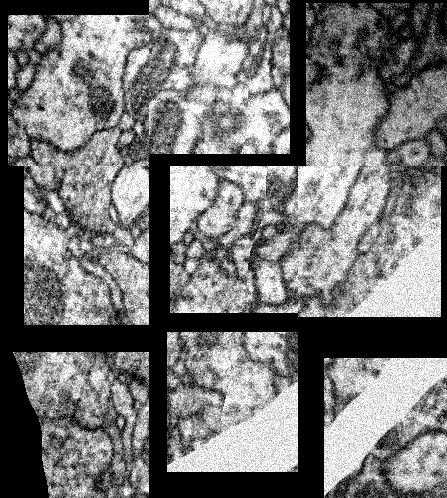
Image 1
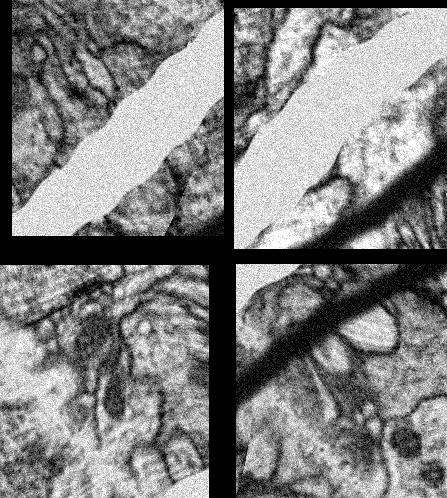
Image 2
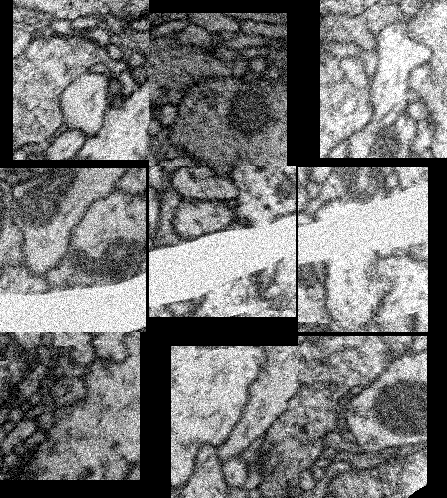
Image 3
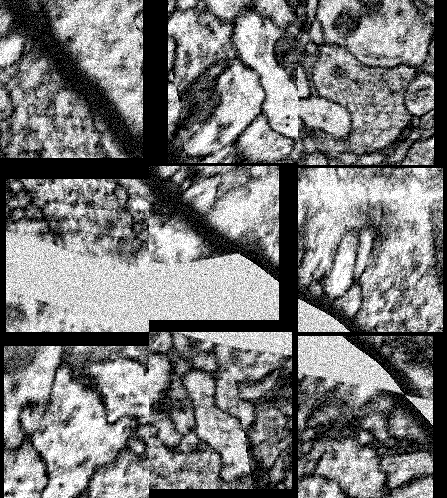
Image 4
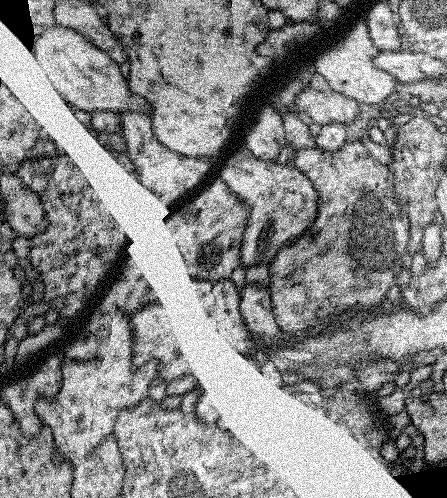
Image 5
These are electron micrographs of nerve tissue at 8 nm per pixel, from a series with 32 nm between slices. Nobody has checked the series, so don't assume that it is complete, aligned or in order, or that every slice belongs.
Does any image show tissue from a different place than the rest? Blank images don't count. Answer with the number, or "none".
none

